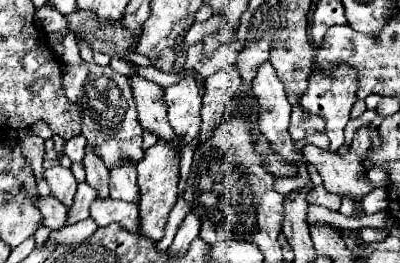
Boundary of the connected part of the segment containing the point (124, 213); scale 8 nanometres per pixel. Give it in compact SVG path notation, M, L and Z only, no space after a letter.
M97 198L91 204L91 218L97 222L97 226L109 226L117 222L129 232L135 232L135 234L139 232L139 208L137 204L131 204L131 202Z

